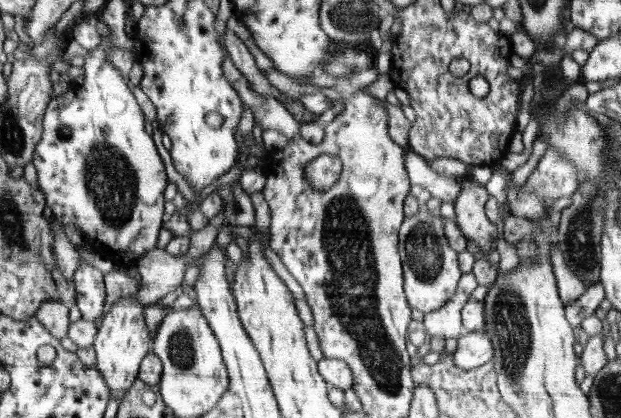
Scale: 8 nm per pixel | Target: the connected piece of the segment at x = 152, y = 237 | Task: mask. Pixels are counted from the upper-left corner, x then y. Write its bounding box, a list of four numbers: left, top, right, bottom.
[32,16,168,268]

